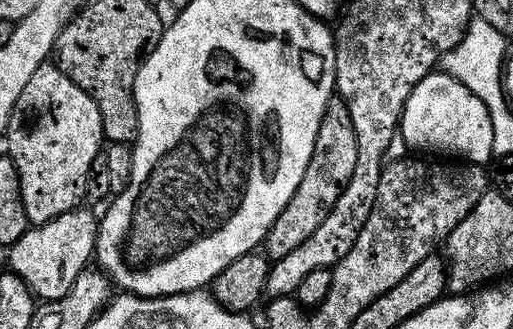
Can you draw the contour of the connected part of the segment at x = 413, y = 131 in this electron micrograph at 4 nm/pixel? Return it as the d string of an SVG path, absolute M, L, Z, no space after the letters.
M446 70L428 71L415 84L414 90L409 94L403 107L401 140L404 140L402 143L408 149L416 148L419 151L416 153L419 154L434 154L439 158L458 158L469 164L484 166L490 165L493 160L493 122L489 118L489 110L485 102L481 102L477 94L473 94L465 85L457 82L457 78L453 78Z

